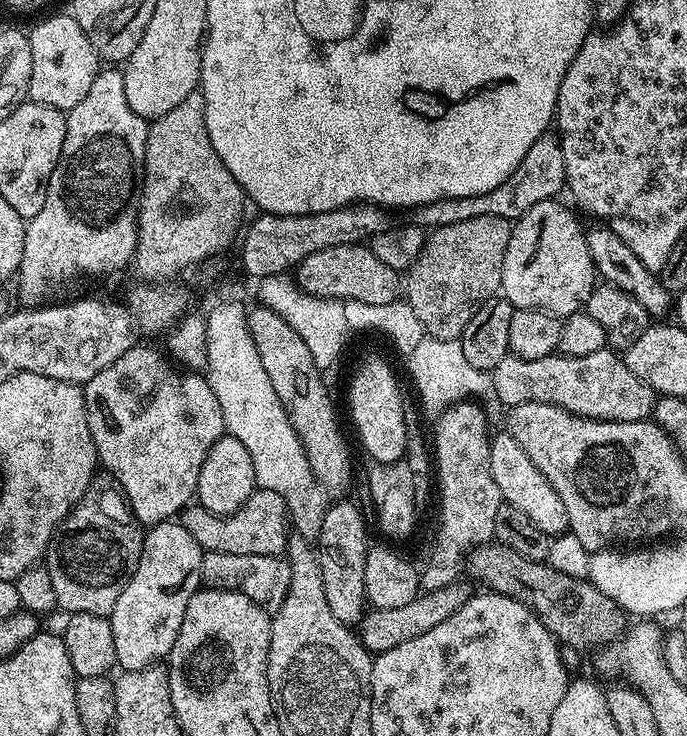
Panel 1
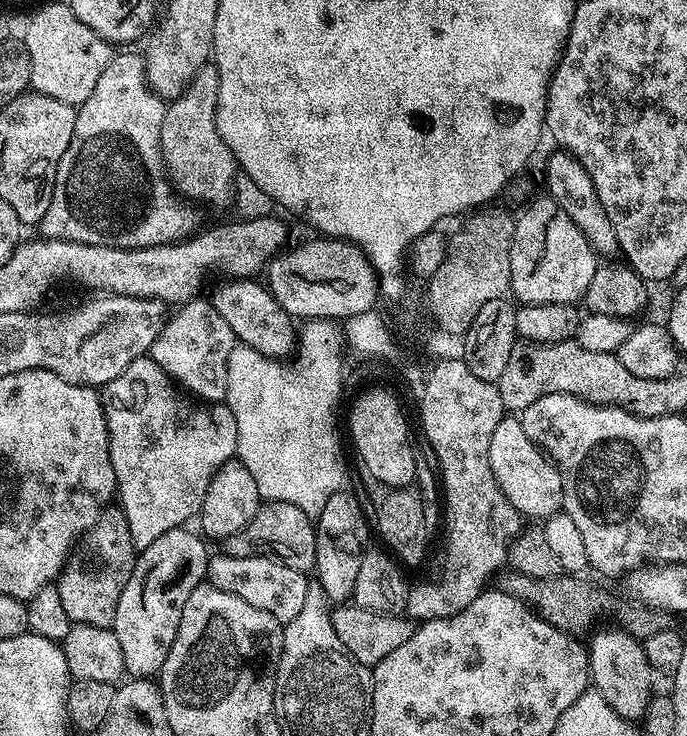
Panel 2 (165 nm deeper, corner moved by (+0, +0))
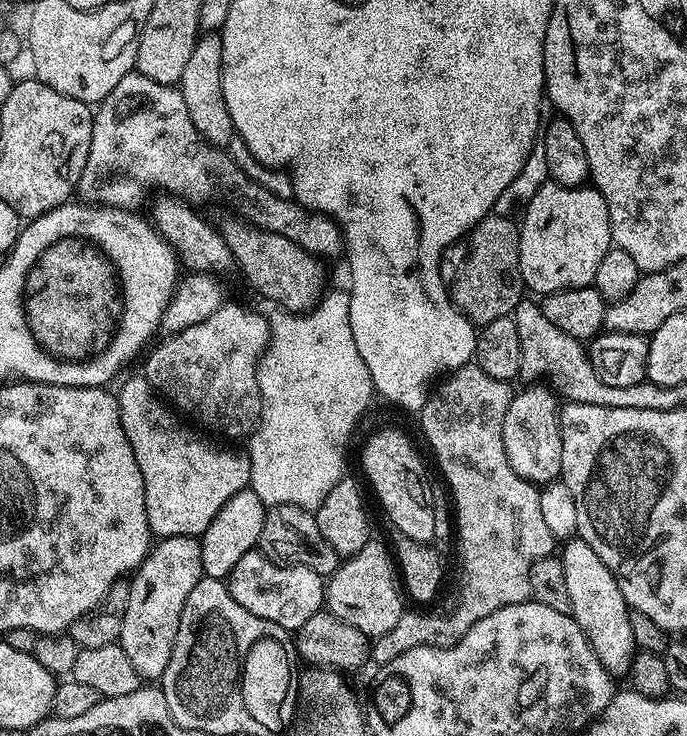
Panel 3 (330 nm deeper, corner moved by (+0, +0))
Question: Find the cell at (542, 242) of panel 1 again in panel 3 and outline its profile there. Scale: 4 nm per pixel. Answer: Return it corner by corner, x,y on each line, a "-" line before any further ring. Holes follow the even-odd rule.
547,182
537,190
523,209
524,221
519,221
520,230
520,273
525,289
529,293
561,292
567,288
587,288
598,274
602,258
613,247
610,230
610,214
606,210
606,198
595,186
567,188
561,184

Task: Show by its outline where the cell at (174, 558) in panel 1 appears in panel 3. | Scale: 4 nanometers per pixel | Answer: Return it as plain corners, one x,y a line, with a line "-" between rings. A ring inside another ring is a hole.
165,536
149,551
131,577
118,642
122,650
126,650
134,670
138,670
141,681
159,681
166,666
170,666
170,654
178,638
178,622
182,622
182,606
186,606
190,590
198,586
203,575
199,539
194,536

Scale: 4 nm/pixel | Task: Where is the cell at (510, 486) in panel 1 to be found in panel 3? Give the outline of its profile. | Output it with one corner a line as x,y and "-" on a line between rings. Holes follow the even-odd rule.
524,386
521,392
519,389
513,395
510,406
504,415
502,442
506,446
506,458
521,478
537,486
550,484
561,479
562,434
560,433
560,409
561,405
558,403
558,397
551,388
547,386

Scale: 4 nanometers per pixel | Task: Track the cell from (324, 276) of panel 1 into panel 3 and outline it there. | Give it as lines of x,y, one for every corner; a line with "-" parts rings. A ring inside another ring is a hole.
231,219
224,225
219,225
218,230
226,246
230,246
230,254
237,269
242,270
251,286
283,311
297,314
311,311
323,293
323,263
308,251
302,250
302,246
290,242
290,238
282,238
282,234
270,234
266,230
255,228
247,220

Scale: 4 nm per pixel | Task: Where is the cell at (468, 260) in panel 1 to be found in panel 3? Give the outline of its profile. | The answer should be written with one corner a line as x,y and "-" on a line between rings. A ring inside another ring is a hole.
489,214
477,222
467,237
468,253
464,269
451,285
452,303
473,326
494,322
494,318
511,316
525,295
520,273
520,230
517,221
507,215

